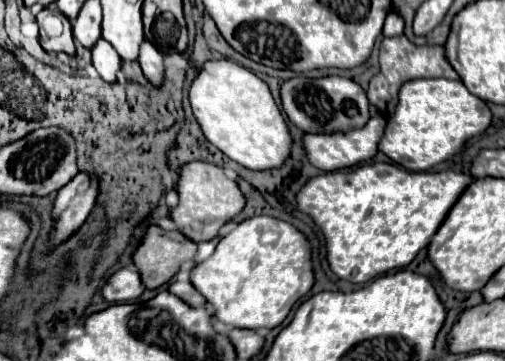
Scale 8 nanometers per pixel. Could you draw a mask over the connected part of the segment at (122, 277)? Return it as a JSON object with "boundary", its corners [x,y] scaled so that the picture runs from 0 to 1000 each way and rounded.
{"boundary":[[[242,740],[218,762],[218,773],[198,801],[198,817],[218,839],[250,839],[269,828],[285,806],[273,751],[261,740]]]}

